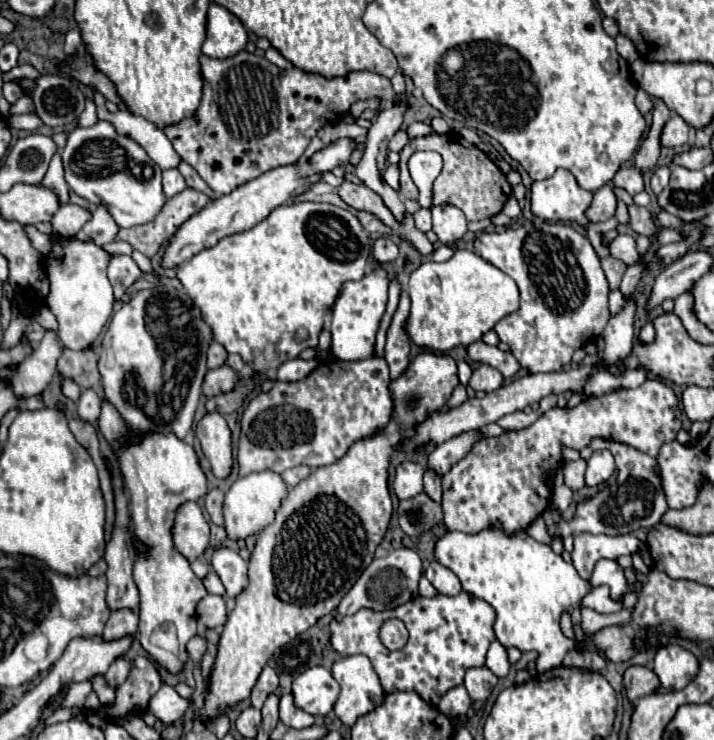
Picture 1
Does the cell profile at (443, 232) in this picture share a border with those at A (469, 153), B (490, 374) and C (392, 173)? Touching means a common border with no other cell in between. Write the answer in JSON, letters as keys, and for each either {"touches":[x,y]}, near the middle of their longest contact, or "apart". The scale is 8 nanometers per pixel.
{"A":{"touches":[455,207]},"B":"apart","C":"apart"}

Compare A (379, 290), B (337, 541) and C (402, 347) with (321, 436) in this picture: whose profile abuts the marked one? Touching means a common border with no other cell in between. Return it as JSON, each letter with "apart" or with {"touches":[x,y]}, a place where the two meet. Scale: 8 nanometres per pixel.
{"A":{"touches":[350,360]},"B":{"touches":[364,436]},"C":{"touches":[388,367]}}

